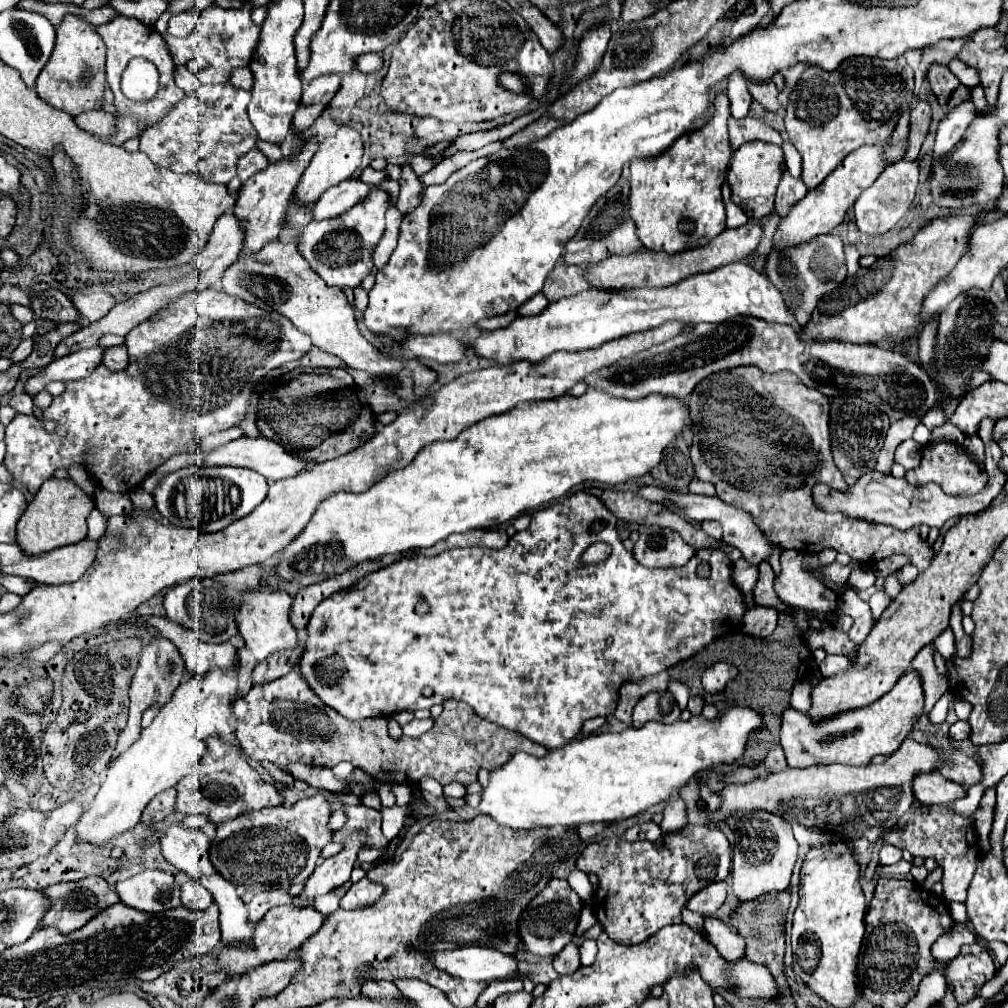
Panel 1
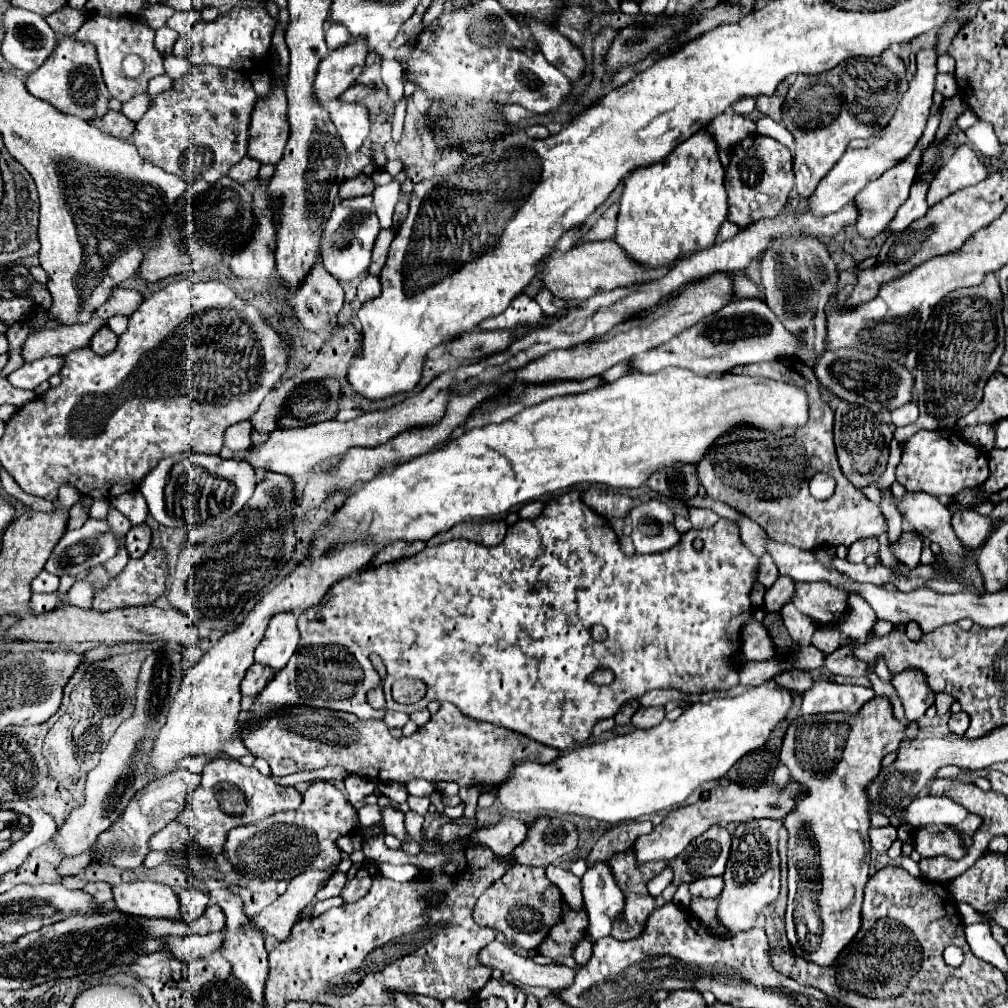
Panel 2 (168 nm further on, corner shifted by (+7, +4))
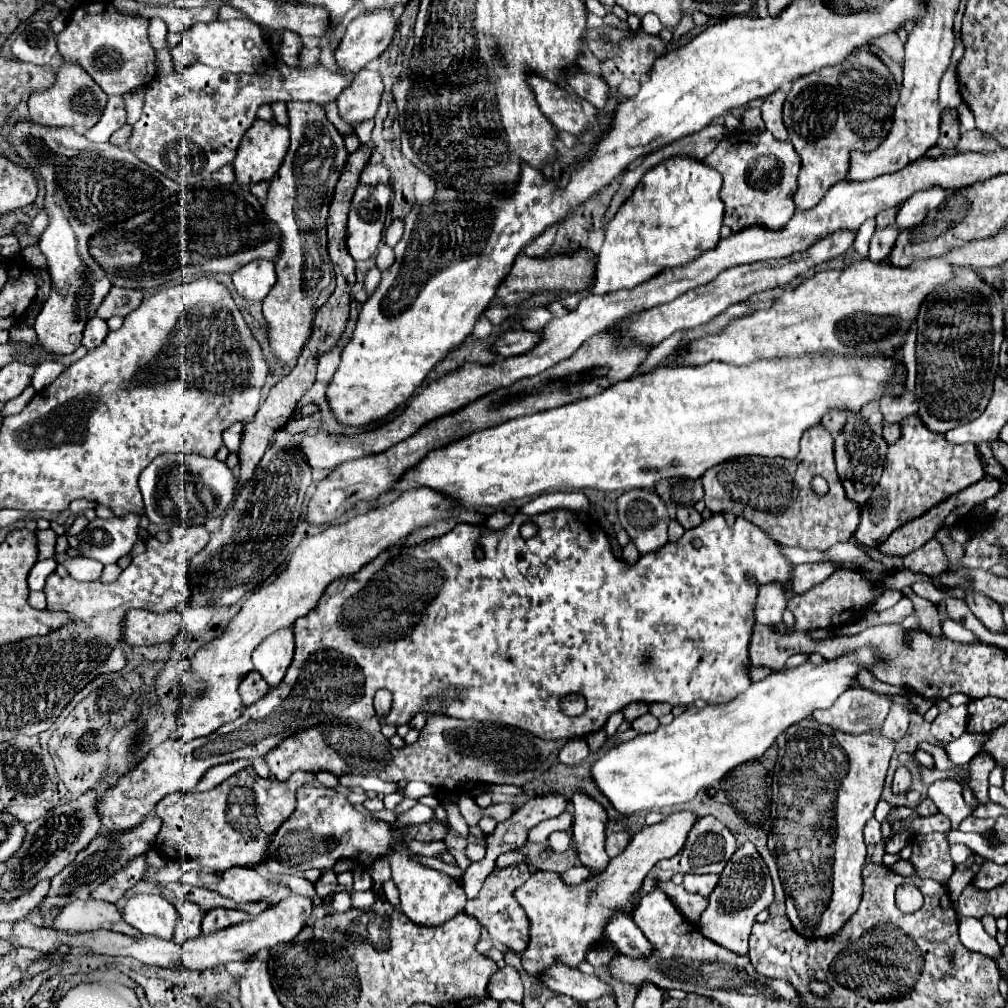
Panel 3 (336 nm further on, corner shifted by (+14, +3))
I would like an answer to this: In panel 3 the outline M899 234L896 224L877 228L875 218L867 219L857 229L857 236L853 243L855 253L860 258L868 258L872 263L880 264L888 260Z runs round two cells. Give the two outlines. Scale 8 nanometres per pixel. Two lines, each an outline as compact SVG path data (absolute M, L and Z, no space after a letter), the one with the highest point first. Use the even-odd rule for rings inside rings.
M875 218L867 219L867 221L864 221L862 225L860 225L860 228L857 229L857 236L853 246L855 253L858 254L860 258L867 258L870 240L872 240L876 229Z
M896 224L877 228L870 240L869 253L867 258L872 263L880 264L884 260L888 260L890 252L896 244L896 240L899 237L899 230Z

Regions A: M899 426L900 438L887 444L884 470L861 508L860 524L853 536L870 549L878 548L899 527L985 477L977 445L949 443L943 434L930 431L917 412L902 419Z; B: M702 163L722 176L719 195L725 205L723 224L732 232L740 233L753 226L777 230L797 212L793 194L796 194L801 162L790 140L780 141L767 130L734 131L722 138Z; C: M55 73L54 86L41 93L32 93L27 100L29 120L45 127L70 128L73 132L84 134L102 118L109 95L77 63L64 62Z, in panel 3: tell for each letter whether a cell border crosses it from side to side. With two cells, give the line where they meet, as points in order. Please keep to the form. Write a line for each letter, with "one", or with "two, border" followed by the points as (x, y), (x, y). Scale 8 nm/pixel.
A: one
B: one
C: one

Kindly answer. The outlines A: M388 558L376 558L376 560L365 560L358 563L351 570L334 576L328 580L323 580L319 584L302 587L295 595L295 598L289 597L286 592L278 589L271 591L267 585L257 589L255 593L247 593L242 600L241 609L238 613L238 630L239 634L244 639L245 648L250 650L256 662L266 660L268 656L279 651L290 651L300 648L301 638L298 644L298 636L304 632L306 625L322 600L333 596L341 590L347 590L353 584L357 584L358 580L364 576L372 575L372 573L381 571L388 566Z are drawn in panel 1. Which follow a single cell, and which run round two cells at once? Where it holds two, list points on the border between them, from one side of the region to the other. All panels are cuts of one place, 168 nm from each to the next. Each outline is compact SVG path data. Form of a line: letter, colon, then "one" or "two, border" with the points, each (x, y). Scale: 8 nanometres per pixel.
A: two, border (294, 598), (289, 610), (289, 620), (300, 633)

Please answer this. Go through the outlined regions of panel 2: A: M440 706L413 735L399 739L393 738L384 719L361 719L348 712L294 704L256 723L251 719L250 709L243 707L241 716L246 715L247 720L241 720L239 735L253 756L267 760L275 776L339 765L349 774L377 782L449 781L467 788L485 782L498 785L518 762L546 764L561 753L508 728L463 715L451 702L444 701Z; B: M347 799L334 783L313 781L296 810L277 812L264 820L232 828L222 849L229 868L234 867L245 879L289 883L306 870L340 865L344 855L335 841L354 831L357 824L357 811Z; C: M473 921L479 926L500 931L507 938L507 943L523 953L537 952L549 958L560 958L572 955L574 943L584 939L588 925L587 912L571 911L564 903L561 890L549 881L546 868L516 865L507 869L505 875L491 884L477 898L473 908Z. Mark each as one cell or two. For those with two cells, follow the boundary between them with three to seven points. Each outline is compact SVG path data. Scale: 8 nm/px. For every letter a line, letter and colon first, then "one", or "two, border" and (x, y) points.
A: one
B: one
C: two, border (564, 903), (562, 905), (561, 917), (548, 931), (546, 937), (539, 944), (537, 951)

